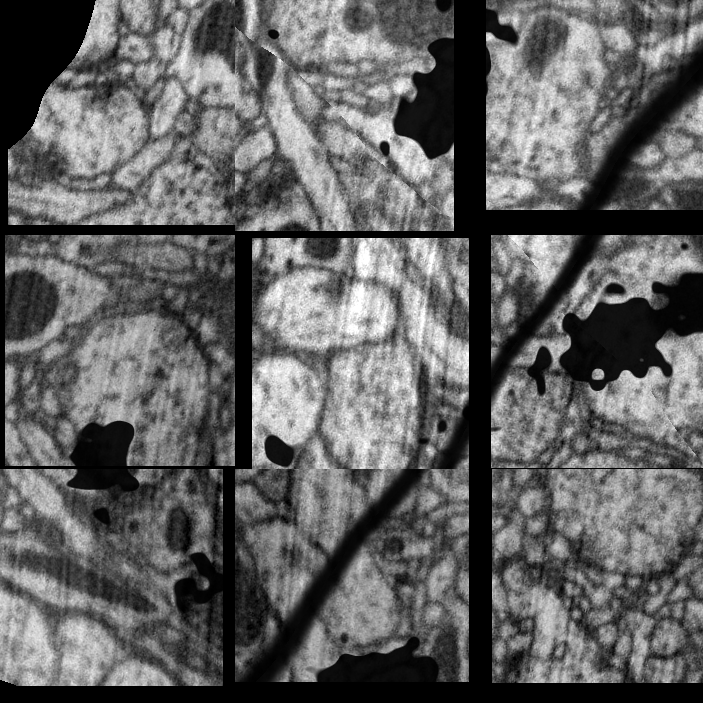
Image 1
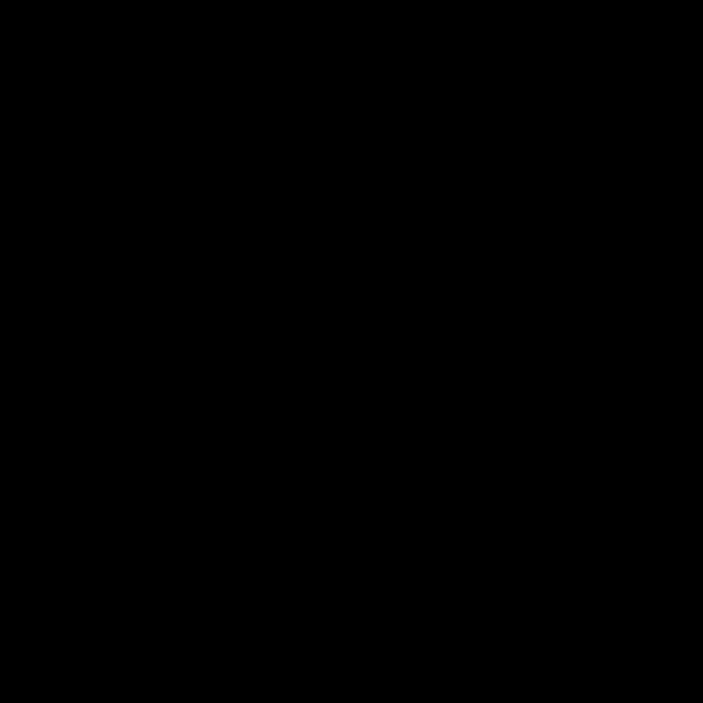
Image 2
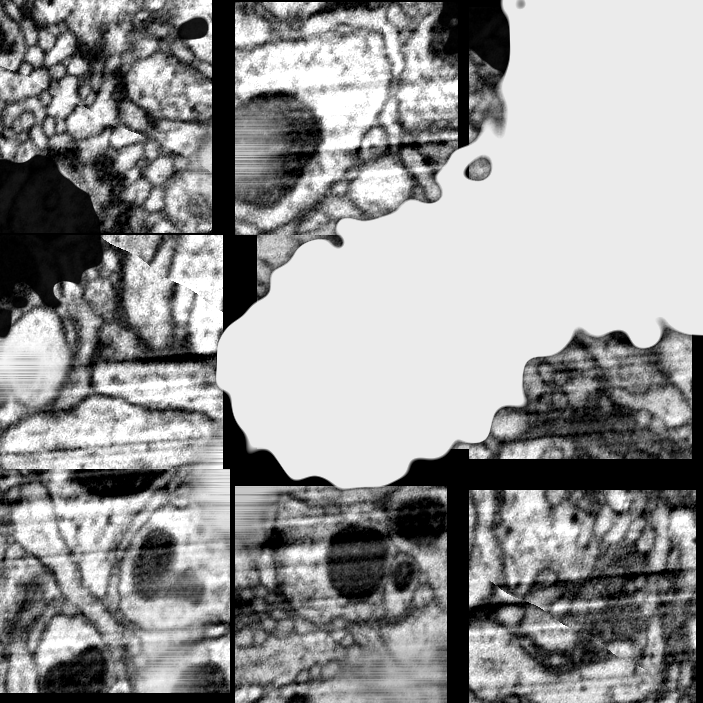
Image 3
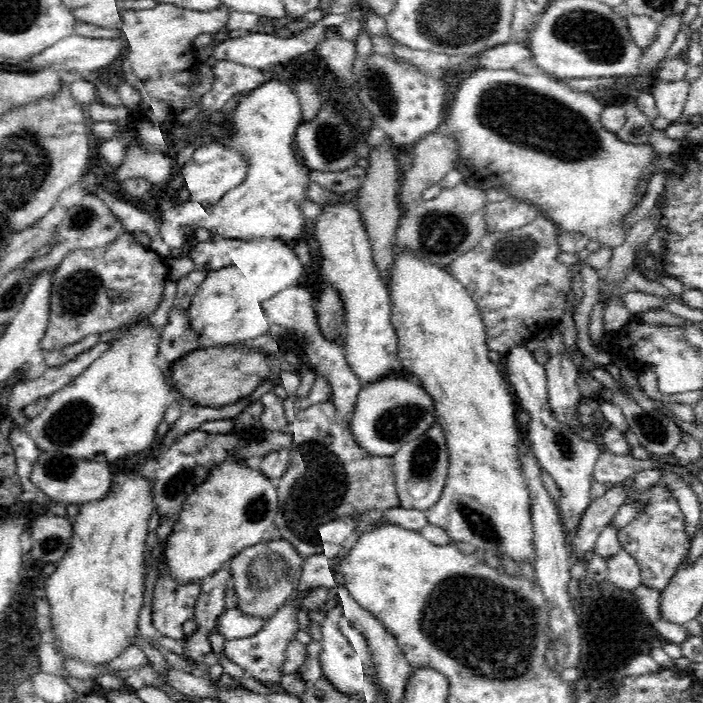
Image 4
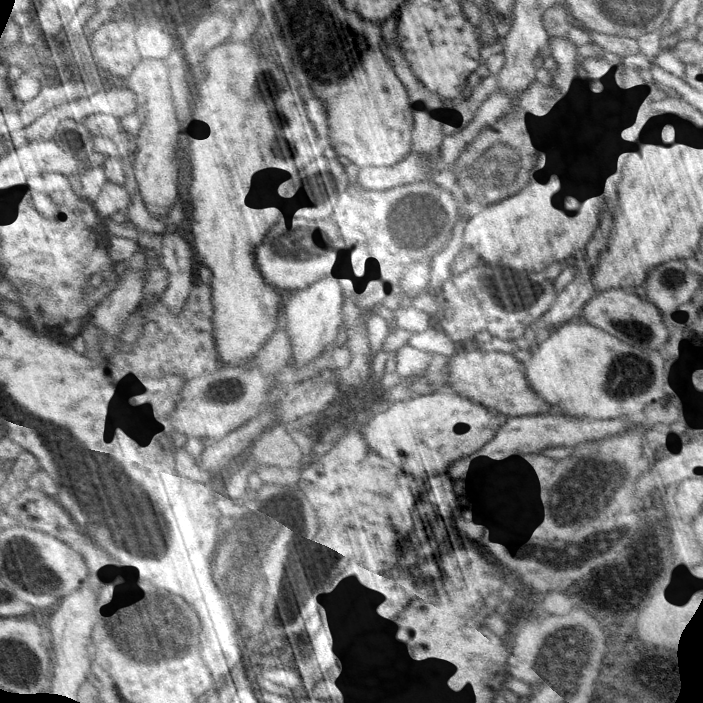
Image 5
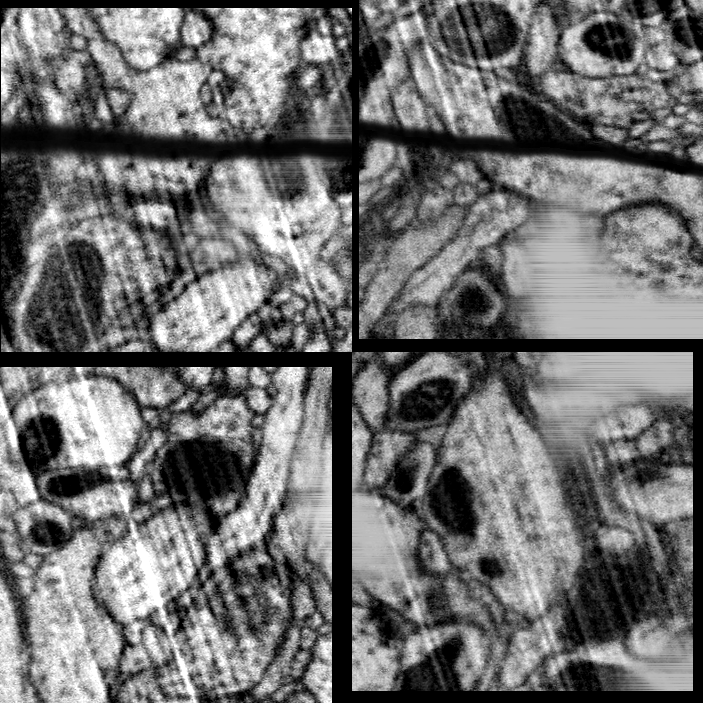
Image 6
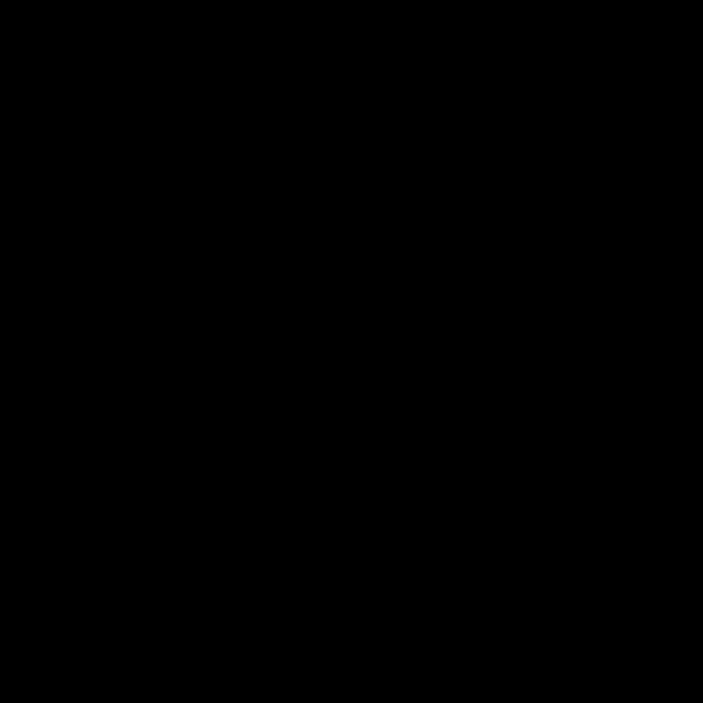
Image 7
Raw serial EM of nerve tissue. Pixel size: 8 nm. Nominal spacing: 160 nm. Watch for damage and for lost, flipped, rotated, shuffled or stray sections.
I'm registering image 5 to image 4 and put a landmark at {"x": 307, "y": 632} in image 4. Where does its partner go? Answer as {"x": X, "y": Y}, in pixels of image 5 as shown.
{"x": 472, "y": 107}

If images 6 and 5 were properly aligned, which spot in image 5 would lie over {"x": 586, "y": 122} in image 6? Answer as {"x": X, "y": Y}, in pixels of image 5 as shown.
{"x": 72, "y": 507}

